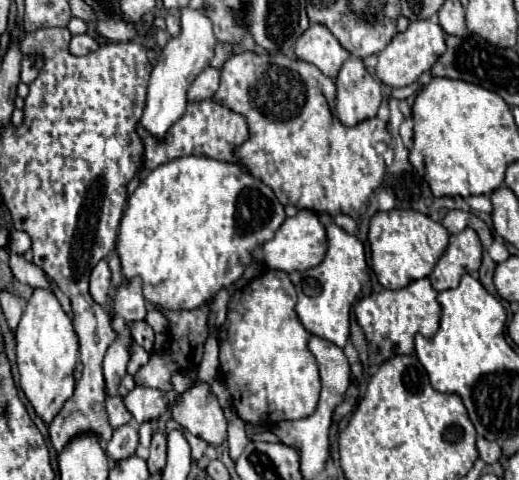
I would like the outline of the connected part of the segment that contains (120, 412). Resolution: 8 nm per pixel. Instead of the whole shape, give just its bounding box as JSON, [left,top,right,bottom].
[105,393,131,429]

